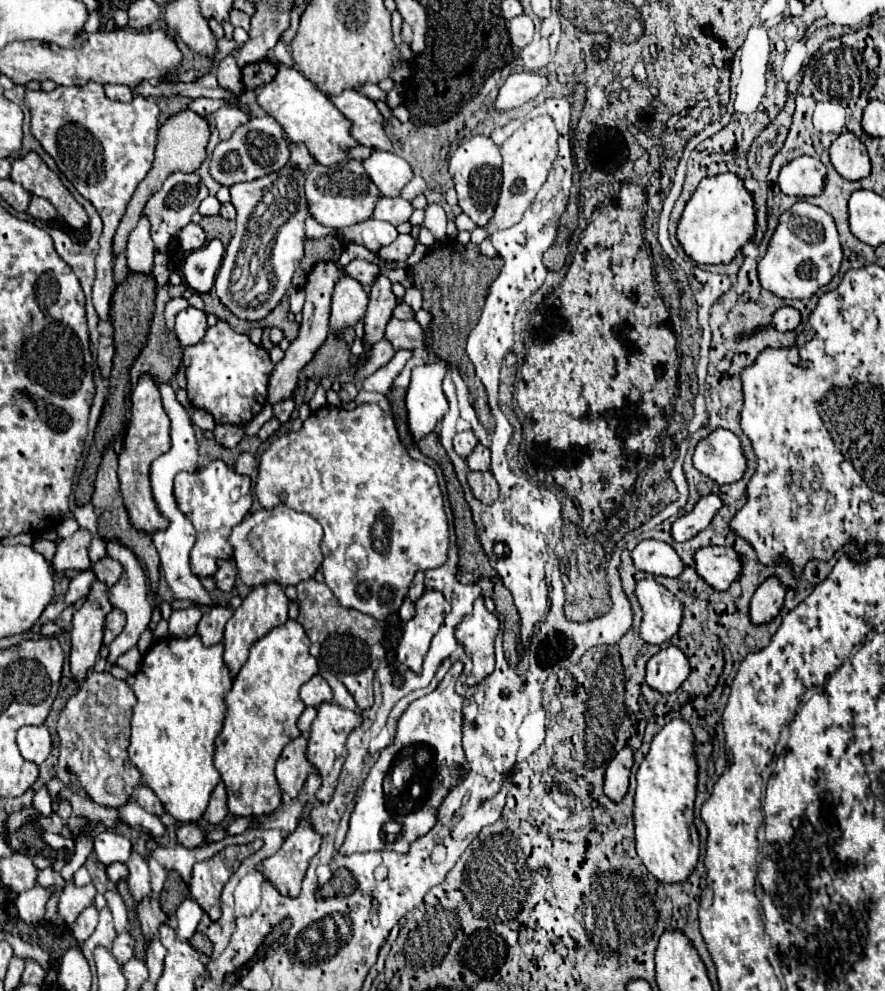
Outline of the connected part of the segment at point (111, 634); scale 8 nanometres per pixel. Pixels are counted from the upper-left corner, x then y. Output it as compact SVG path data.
M119 608L111 610L105 618L105 638L103 638L103 644L109 646L117 636L119 632L125 628L125 616L123 612L119 612Z

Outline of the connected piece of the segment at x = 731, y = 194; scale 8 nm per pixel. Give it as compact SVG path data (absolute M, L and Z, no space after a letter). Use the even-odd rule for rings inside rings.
M727 172L701 180L679 220L677 240L685 254L697 264L729 264L739 254L739 248L751 242L755 230L757 216L753 196L739 176Z

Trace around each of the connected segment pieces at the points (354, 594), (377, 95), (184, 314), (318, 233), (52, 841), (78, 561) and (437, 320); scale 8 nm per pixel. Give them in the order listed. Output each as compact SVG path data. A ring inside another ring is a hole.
M361 404L355 406L353 410L343 410L343 408L335 408L335 406L323 406L317 412L311 412L311 416L303 422L303 428L299 432L287 432L285 436L277 438L275 442L271 442L271 446L263 452L261 462L259 462L259 474L257 474L257 482L255 482L255 494L261 502L263 508L273 508L277 504L287 504L289 508L295 508L297 512L305 512L309 516L313 516L325 530L325 536L321 540L321 550L323 550L323 576L325 576L325 584L333 590L333 594L337 596L337 600L345 606L345 608L355 608L363 614L373 616L375 620L385 620L387 616L391 616L393 612L397 612L401 608L401 602L405 600L407 592L409 592L409 584L413 582L413 576L417 570L429 570L429 568L437 568L443 566L447 562L447 554L449 554L449 524L447 524L447 514L443 508L443 494L439 488L439 480L435 470L421 462L421 460L413 460L405 446L399 440L393 416L383 412L377 404Z
M361 84L361 86L355 86L355 90L363 96L367 96L369 100L385 100L385 92L379 90L377 84Z
M189 306L177 314L175 334L181 346L197 344L205 336L205 332L207 332L207 314L203 310Z
M307 218L307 222L305 222L305 232L307 232L307 236L309 236L309 238L323 238L323 236L335 234L337 230L327 228L327 226L319 226L319 222L317 222L317 220Z
M43 832L43 840L55 850L59 850L59 848L73 848L73 840L71 838L63 838L63 836L53 834L53 832Z
M79 528L73 536L63 538L57 544L57 552L53 558L53 570L63 572L69 568L75 570L89 570L89 546L91 546L91 534L85 528Z
M449 240L439 248L433 248L423 256L421 262L409 268L409 276L413 278L413 286L423 292L423 308L431 314L431 336L433 336L433 352L445 362L459 368L469 392L473 396L473 408L477 412L479 422L485 426L487 432L495 430L495 418L487 408L487 392L481 380L475 376L475 368L471 360L467 360L465 342L467 332L477 324L479 314L483 310L483 302L487 296L487 288L497 278L499 270L503 268L503 258L493 256L487 258L481 254L477 244L461 246L457 240Z

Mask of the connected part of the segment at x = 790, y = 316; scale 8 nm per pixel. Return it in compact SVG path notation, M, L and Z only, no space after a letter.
M779 308L775 314L773 314L773 324L779 332L789 332L789 330L795 330L799 324L801 324L801 312L795 310L795 308Z

